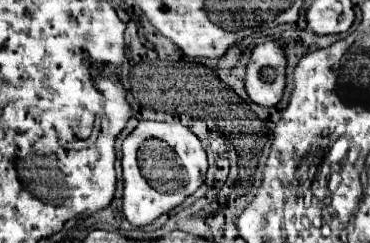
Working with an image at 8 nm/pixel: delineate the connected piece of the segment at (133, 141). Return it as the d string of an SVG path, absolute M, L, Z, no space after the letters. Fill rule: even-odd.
M139 122L123 142L123 212L133 226L147 226L161 214L183 204L207 174L207 154L201 140L183 124Z

